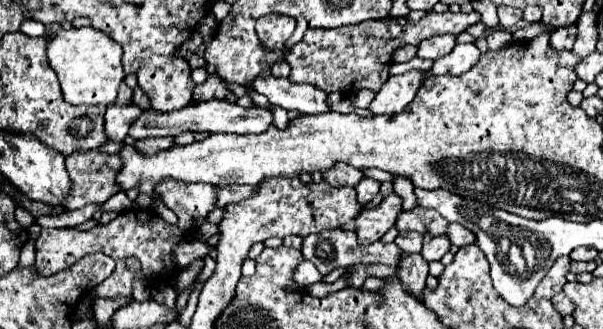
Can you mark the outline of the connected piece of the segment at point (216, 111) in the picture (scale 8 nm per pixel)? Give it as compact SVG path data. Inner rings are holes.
M219 99L203 101L197 105L187 105L179 111L171 113L157 113L153 109L143 111L143 115L131 125L129 137L131 139L147 139L147 137L175 137L185 131L209 131L209 133L263 133L267 127L271 127L273 115L269 109L259 109L259 107L239 107L237 103L227 103Z

